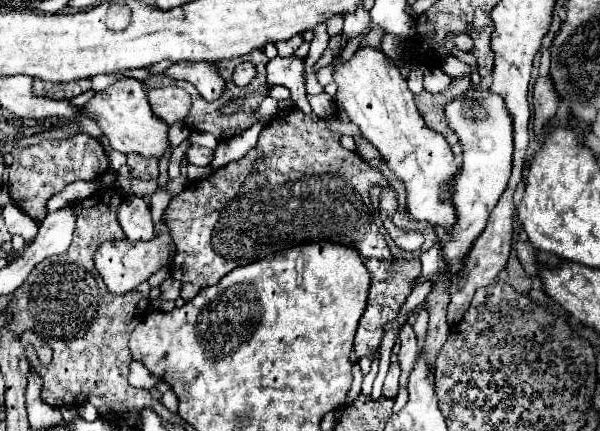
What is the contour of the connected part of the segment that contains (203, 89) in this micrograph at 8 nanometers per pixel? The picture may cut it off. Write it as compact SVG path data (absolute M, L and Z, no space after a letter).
M206 62L172 64L162 74L168 76L168 78L174 78L174 80L192 82L198 88L198 92L202 94L202 98L208 100L208 102L218 100L220 94L222 94L222 88L224 88L224 80L218 76L214 64L206 64Z

